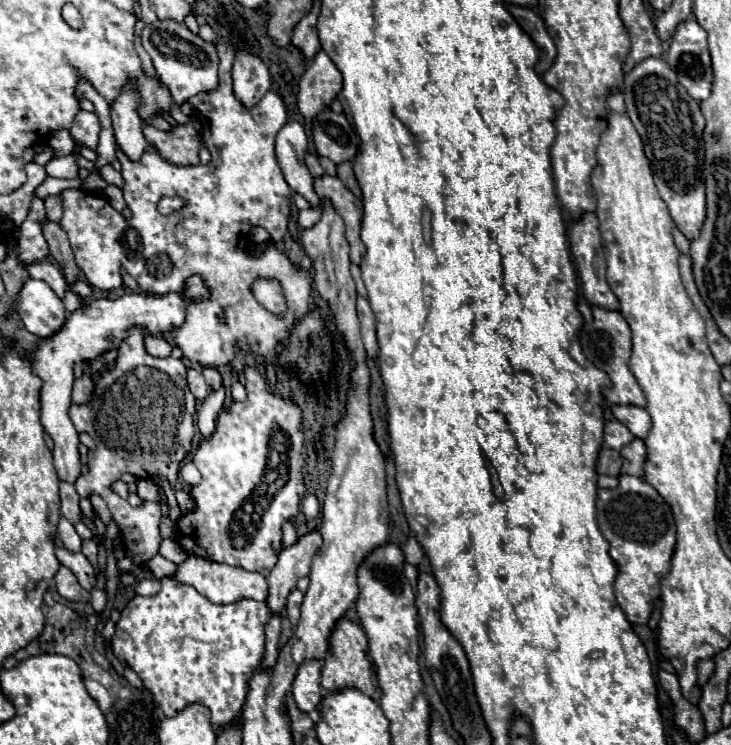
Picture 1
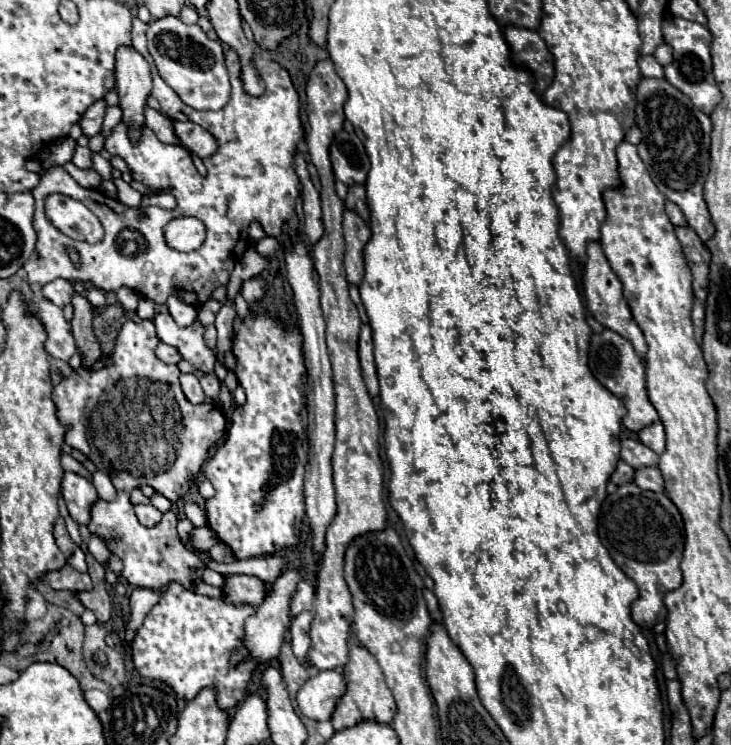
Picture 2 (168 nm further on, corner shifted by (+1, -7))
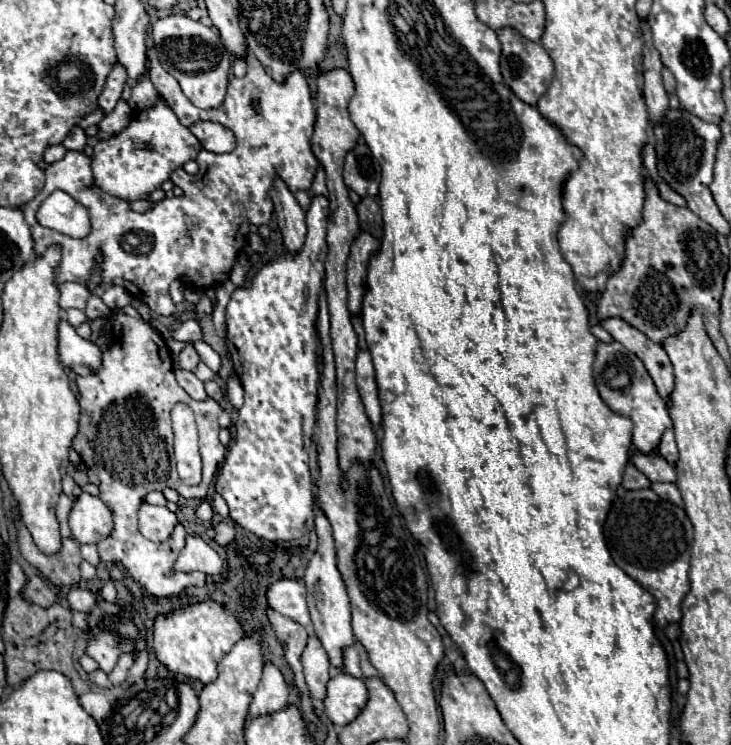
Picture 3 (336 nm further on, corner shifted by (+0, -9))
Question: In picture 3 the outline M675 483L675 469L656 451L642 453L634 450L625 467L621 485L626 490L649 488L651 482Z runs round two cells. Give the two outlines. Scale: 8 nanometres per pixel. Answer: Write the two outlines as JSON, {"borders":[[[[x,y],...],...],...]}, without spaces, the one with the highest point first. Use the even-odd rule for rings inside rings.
{"borders":[[[[634,450],[629,457],[629,464],[642,472],[651,482],[671,482],[675,483],[675,469],[668,461],[664,460],[656,451],[642,453]]],[[[627,464],[621,485],[626,490],[645,489],[649,488],[651,481],[647,479],[642,472],[638,471],[636,467],[631,464]]]]}

